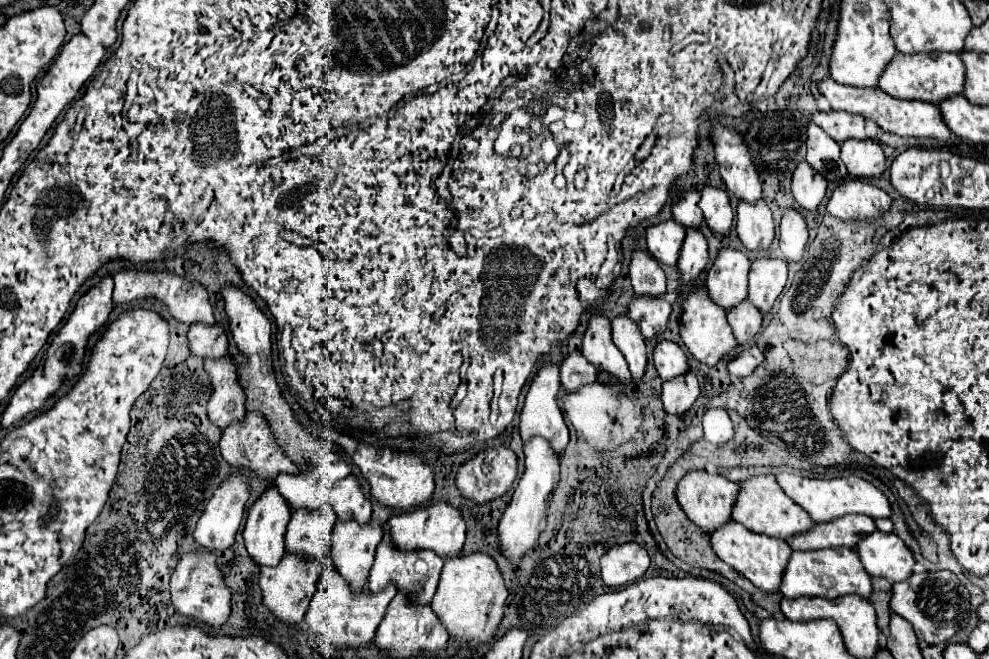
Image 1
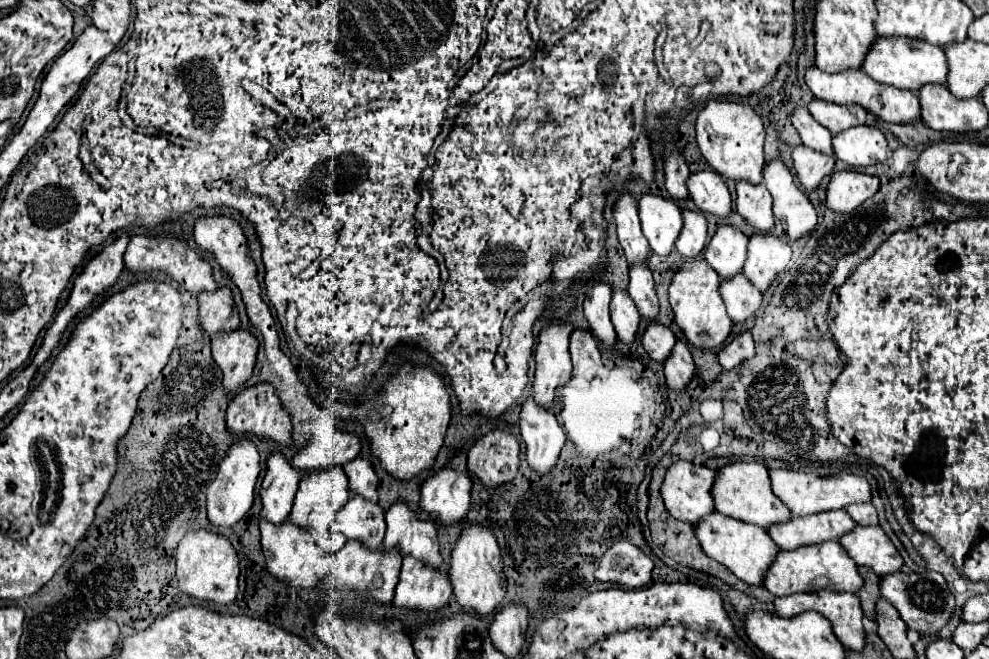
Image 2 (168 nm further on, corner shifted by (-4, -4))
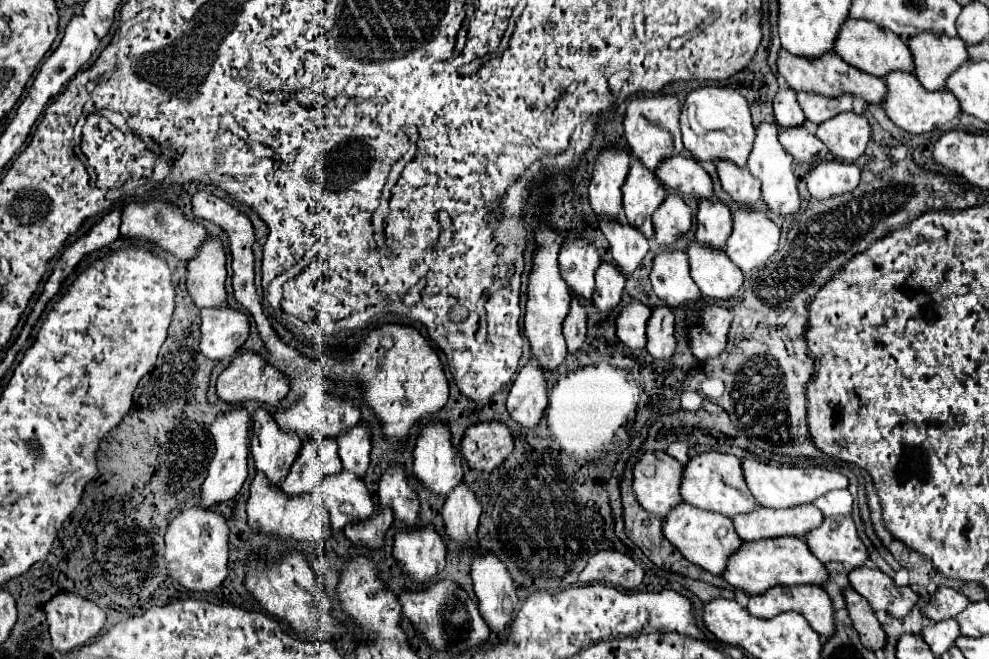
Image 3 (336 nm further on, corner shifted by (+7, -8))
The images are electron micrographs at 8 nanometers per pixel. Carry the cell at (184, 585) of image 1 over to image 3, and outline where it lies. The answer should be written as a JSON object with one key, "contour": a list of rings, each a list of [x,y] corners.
{"contour":[[[194,506],[170,522],[164,540],[166,568],[184,588],[192,592],[212,592],[228,578],[228,526],[222,514]]]}

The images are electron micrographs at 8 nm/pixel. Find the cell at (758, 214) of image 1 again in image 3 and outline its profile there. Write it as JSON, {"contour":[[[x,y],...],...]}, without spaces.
{"contour":[[[722,160],[716,164],[722,188],[740,208],[754,208],[760,200],[760,182],[748,172],[748,168],[738,168],[736,164]]]}

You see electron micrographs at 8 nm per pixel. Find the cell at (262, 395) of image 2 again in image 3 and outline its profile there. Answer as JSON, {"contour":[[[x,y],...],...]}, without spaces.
{"contour":[[[240,354],[238,358],[234,358],[234,362],[218,376],[216,382],[216,390],[218,390],[218,398],[222,402],[228,404],[246,404],[246,402],[260,402],[262,406],[270,406],[276,408],[284,396],[288,394],[288,380],[284,378],[284,374],[280,374],[274,366],[270,366],[268,362],[264,362],[260,356],[256,354]]]}

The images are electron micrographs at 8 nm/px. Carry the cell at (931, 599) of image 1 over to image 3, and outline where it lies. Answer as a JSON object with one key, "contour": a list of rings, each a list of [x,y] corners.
{"contour":[[[860,566],[850,572],[852,588],[862,594],[876,612],[886,612],[894,618],[904,618],[920,604],[918,592],[912,586],[898,586],[890,576],[872,566]]]}

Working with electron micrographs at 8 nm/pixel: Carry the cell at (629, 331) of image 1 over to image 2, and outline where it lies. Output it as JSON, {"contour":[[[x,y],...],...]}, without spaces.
{"contour":[[[615,288],[613,298],[611,298],[611,320],[617,332],[617,338],[623,344],[631,344],[635,334],[639,332],[639,322],[641,316],[637,312],[637,306],[629,292]]]}

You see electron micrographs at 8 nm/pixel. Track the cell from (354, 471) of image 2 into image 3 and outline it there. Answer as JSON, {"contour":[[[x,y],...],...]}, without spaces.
{"contour":[[[360,422],[350,432],[344,432],[336,438],[338,456],[342,460],[342,468],[352,472],[356,478],[364,478],[370,464],[370,436],[366,426]]]}

